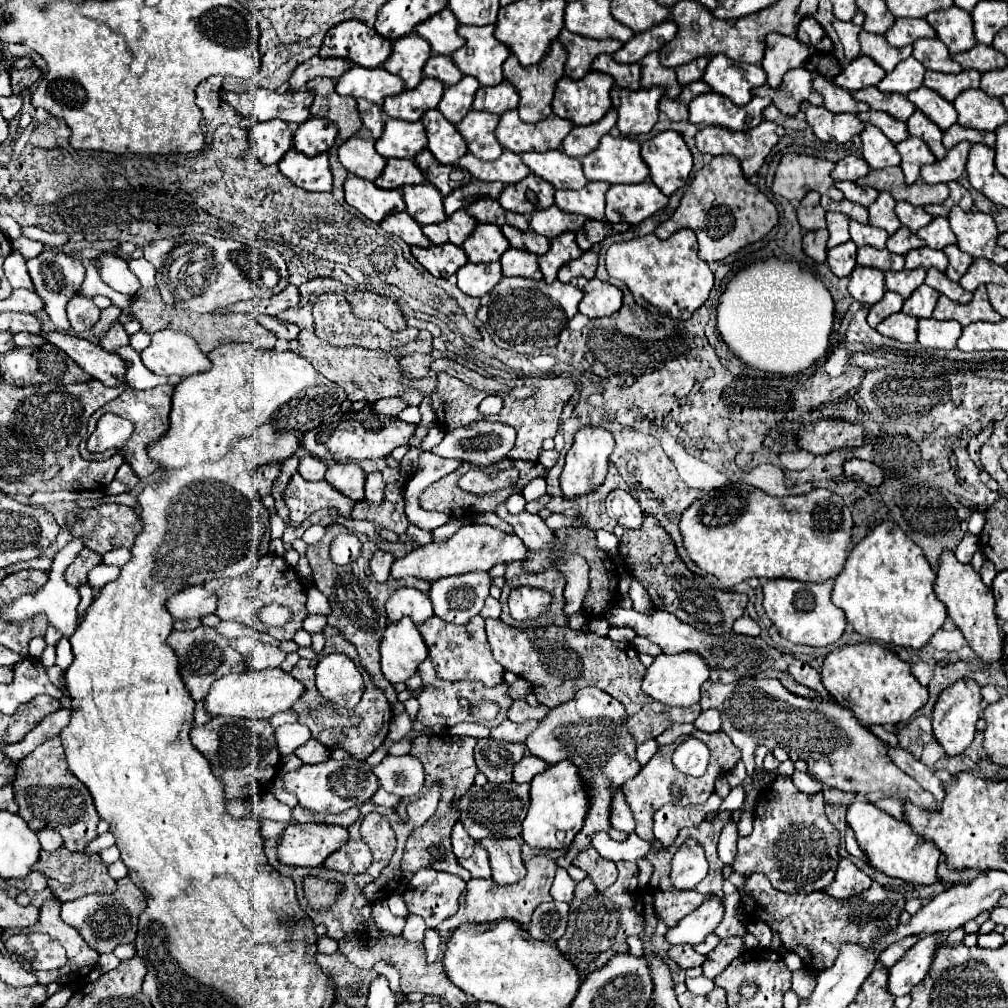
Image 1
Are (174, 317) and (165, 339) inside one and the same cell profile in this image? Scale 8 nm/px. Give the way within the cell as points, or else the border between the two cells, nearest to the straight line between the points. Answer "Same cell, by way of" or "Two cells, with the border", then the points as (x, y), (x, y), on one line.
Two cells, with the border (151, 335), (162, 329), (182, 332), (187, 334), (187, 336), (191, 336), (197, 343), (197, 346), (203, 351), (203, 354), (207, 355)

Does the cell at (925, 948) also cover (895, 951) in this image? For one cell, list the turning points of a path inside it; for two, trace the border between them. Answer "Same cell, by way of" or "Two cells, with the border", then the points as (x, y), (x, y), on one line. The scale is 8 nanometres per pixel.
Two cells, with the border (889, 969), (892, 968), (920, 940), (920, 937)

